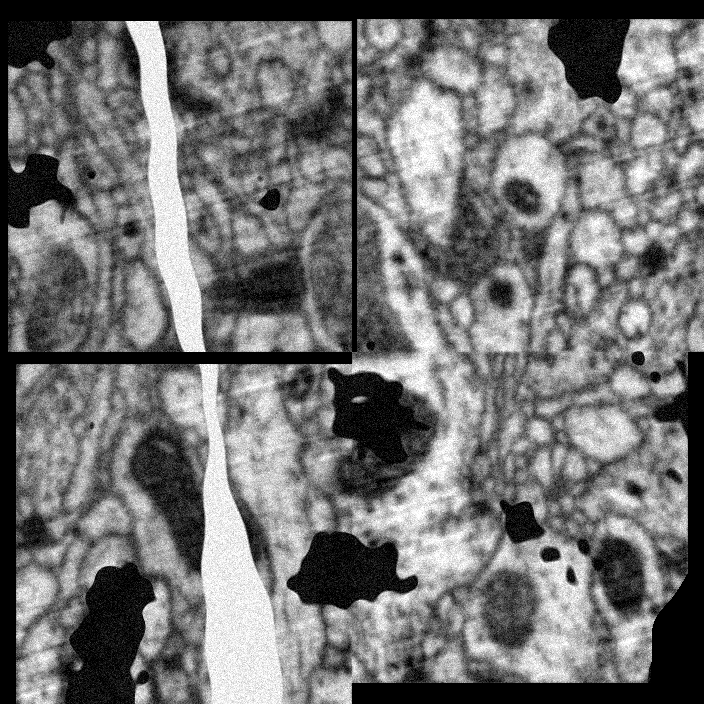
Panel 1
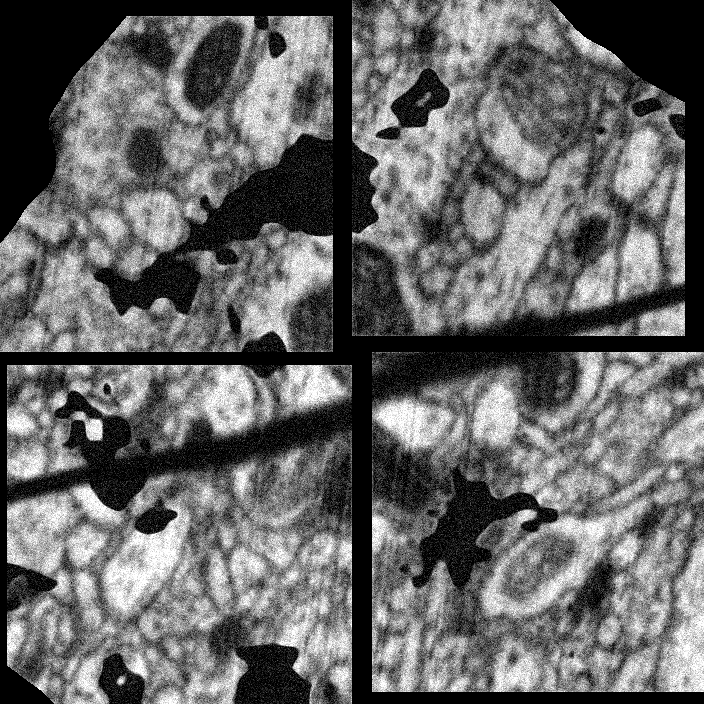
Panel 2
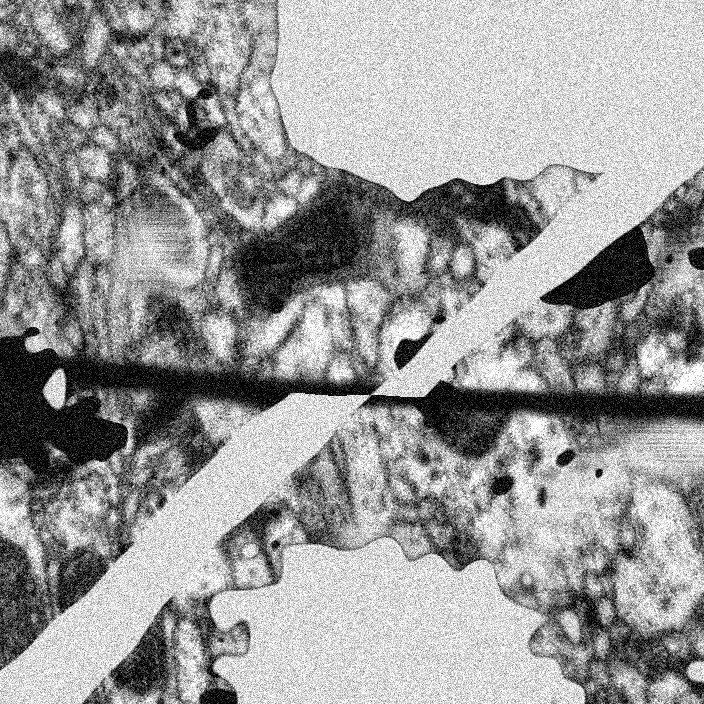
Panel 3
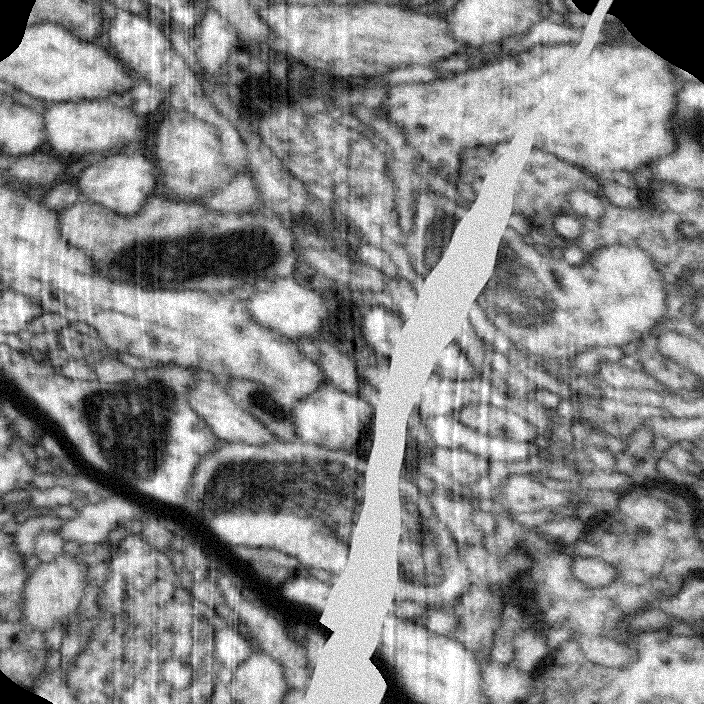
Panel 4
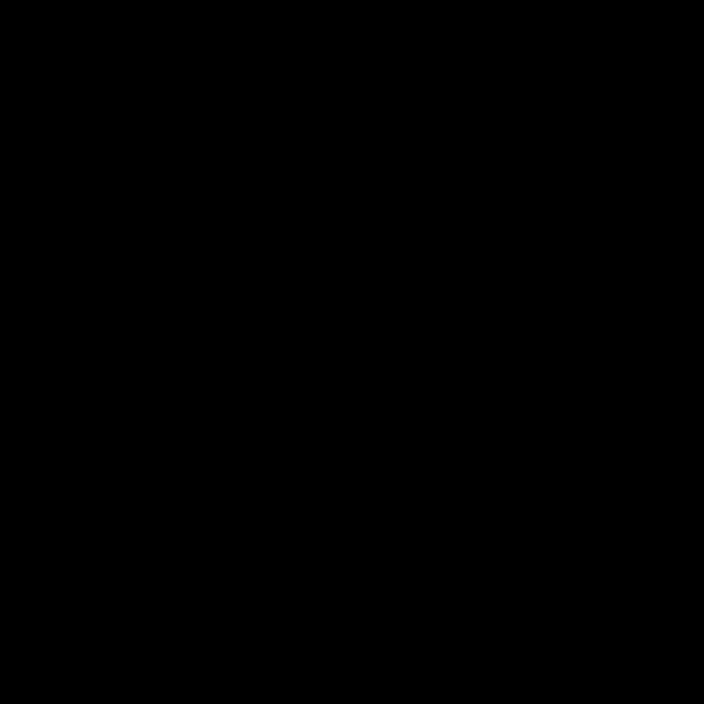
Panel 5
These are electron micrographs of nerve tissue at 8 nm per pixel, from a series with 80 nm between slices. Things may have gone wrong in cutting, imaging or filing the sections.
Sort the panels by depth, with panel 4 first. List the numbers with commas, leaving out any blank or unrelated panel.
4, 1, 2, 3

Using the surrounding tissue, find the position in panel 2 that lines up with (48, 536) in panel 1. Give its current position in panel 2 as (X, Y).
(675, 364)

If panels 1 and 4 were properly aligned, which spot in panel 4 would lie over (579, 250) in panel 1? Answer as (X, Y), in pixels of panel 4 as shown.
(260, 658)

